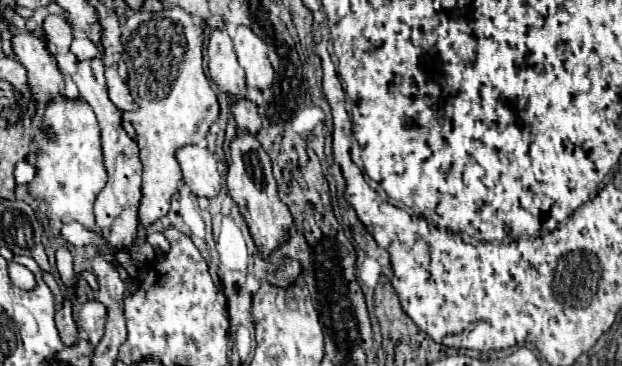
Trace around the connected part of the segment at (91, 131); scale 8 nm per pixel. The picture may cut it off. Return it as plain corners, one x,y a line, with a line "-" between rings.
81,98
79,100
55,100
55,102
51,102
43,112
43,122
41,122
37,134
33,136
33,146
37,150
31,154
29,160
35,164
37,174
35,174
33,182
29,182
31,194
41,198
45,204
53,206
53,210
49,210
51,218
61,220
61,222
79,222
89,230
101,232
95,224
93,204
95,204
99,190
103,190
103,186
107,184
107,170
103,166
99,124
97,124
97,118
95,118
91,106
87,102
83,102

